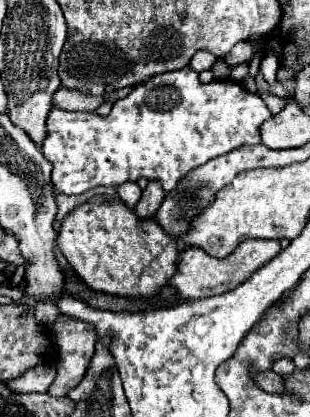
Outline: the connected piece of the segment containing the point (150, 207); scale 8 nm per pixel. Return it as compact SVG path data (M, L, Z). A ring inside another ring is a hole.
M148 181L148 187L144 189L142 199L140 199L140 201L138 201L138 205L134 207L136 215L138 215L138 217L142 217L142 219L154 217L154 213L158 211L158 207L160 207L162 199L164 199L162 185L158 185L156 181Z

